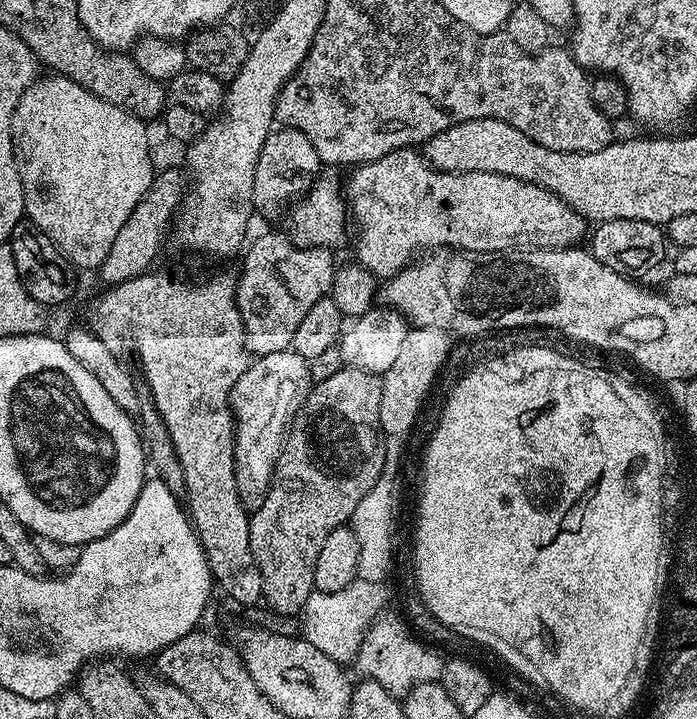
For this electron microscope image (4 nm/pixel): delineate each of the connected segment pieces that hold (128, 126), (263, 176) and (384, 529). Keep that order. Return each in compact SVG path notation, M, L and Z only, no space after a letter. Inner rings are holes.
M59 74L47 75L41 75L24 91L18 106L14 110L14 118L12 119L12 145L16 155L18 174L22 178L24 214L34 226L38 226L38 230L42 230L42 234L46 234L46 238L50 238L50 242L54 242L54 246L68 259L73 269L80 270L80 268L96 267L99 269L103 265L111 244L114 243L114 237L117 236L118 230L122 230L126 218L130 218L134 206L138 206L138 202L142 200L151 186L154 168L152 168L152 152L148 149L149 125L140 117L126 111L126 109L114 106L109 100L98 98L93 92L86 90L81 84L74 82L67 76Z
M277 127L266 138L262 154L258 154L258 166L254 170L253 209L264 216L280 216L283 212L285 215L289 205L299 200L316 183L316 171L321 171L321 168L320 155L318 150L314 150L310 138L293 128Z
M396 438L384 444L384 465L382 474L378 474L378 482L370 486L370 494L358 502L358 510L354 510L350 527L354 530L354 538L358 538L358 570L357 577L366 582L379 584L387 581L392 572L392 547L396 544L396 511L400 508L400 444Z

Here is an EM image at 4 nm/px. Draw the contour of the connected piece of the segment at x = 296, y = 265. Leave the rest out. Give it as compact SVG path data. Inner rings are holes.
M268 232L243 253L244 265L238 271L236 305L244 323L249 353L265 356L291 349L294 330L310 311L310 306L332 291L337 265L331 264L332 252L326 248L301 248L287 235Z

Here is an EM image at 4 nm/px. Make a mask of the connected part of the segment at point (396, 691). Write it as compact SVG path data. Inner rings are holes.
M381 613L373 620L363 636L362 646L356 655L354 666L365 679L374 680L395 696L403 696L416 684L438 682L444 675L445 659L437 649L424 643L409 626L396 614Z

